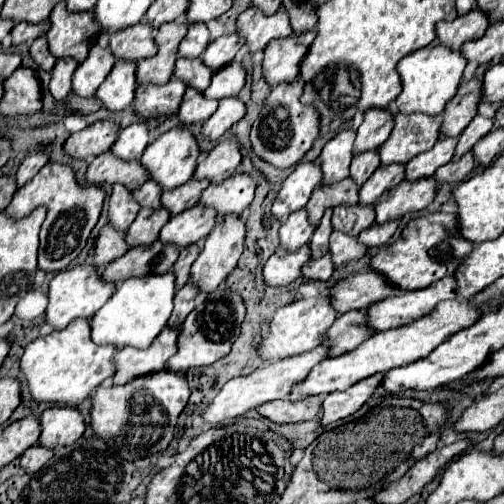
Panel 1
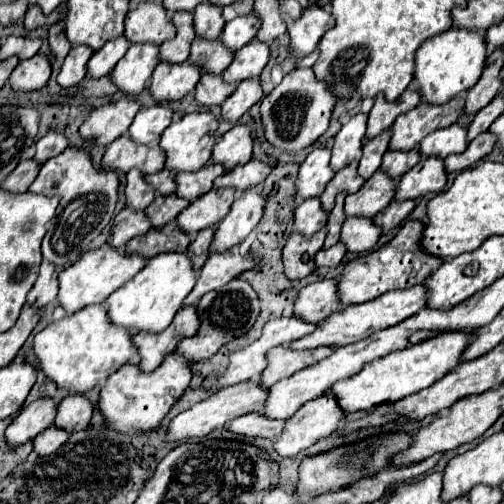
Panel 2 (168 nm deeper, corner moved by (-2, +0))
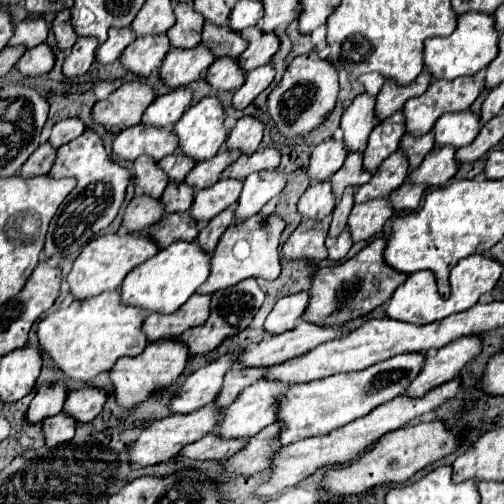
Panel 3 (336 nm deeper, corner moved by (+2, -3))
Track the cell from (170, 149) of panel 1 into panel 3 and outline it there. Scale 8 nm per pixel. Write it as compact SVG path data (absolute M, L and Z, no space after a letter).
M206 96L190 106L174 126L180 138L180 150L194 160L214 158L228 136L220 118L226 118L226 112L216 96Z

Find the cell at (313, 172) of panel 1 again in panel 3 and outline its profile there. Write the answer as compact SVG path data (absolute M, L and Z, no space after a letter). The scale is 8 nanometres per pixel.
M330 138L314 148L310 156L310 166L306 172L312 180L328 180L332 174L336 174L342 168L346 156L348 156L348 150L344 148L344 140Z

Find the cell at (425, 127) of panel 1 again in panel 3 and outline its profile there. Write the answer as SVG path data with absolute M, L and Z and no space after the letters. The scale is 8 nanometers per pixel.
M464 76L464 80L434 80L422 96L416 96L404 104L406 114L406 132L414 136L422 136L432 130L434 122L446 112L460 112L472 106L478 94L484 90L484 76Z

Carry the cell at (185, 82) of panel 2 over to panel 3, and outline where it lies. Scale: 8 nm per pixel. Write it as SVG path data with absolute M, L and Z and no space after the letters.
M198 44L196 48L172 48L168 56L164 58L164 64L160 68L160 78L170 88L188 86L190 82L198 80L204 68L208 70L214 62L214 54L204 44Z

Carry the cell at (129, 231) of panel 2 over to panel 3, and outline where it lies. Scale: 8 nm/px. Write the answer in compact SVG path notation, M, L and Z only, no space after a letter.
M136 194L126 208L122 228L128 232L142 232L156 224L164 214L164 206L160 200L150 198L146 194Z

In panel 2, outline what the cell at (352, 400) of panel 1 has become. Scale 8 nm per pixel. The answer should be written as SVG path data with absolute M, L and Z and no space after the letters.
M332 393L312 399L286 421L274 449L282 457L294 457L316 441L332 435L342 425L342 419L344 409L336 405L336 397L332 397Z

